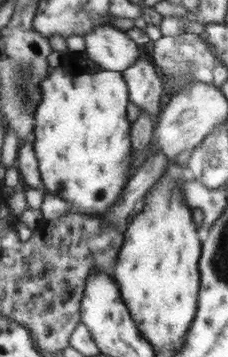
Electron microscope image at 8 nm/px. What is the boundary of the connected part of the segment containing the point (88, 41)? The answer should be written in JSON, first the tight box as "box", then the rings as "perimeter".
{"box":[84,24,140,73],"perimeter":[[[112,24],[97,26],[84,40],[90,58],[104,70],[122,73],[140,58],[140,46]]]}

